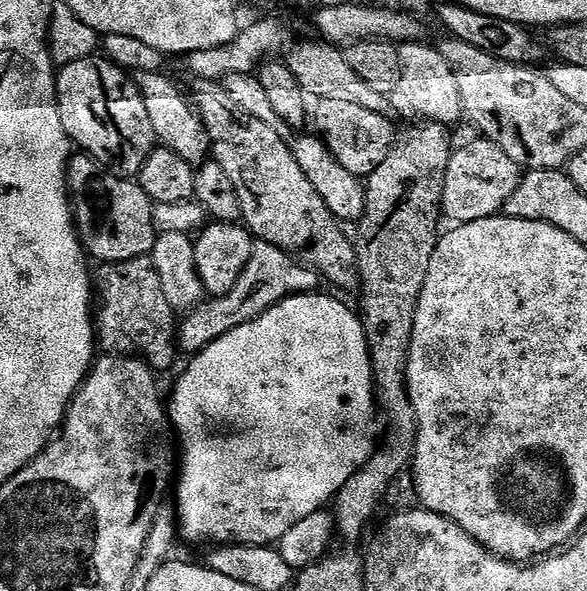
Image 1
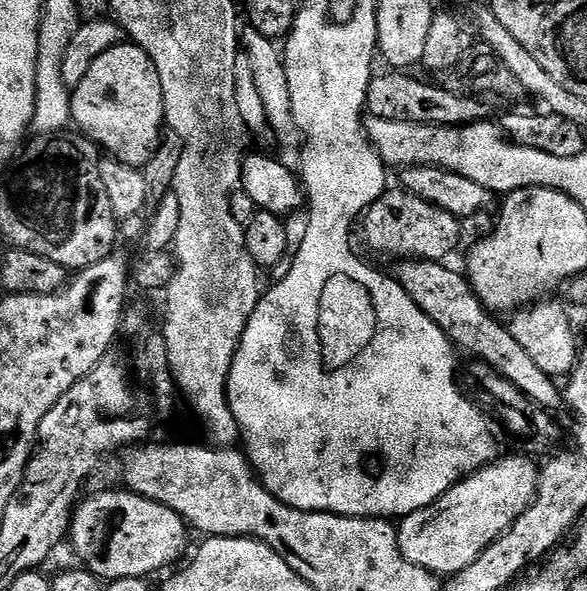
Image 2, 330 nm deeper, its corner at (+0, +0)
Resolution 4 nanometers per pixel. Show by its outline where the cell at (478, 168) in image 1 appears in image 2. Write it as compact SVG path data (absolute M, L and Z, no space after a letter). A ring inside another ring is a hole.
M392 191L379 196L363 217L364 240L369 250L395 258L447 261L447 256L460 244L461 221L446 210L418 198L413 192Z

